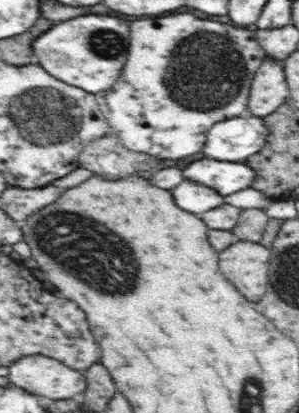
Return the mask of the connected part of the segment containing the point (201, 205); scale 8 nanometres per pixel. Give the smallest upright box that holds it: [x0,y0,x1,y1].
[173,178,224,213]

